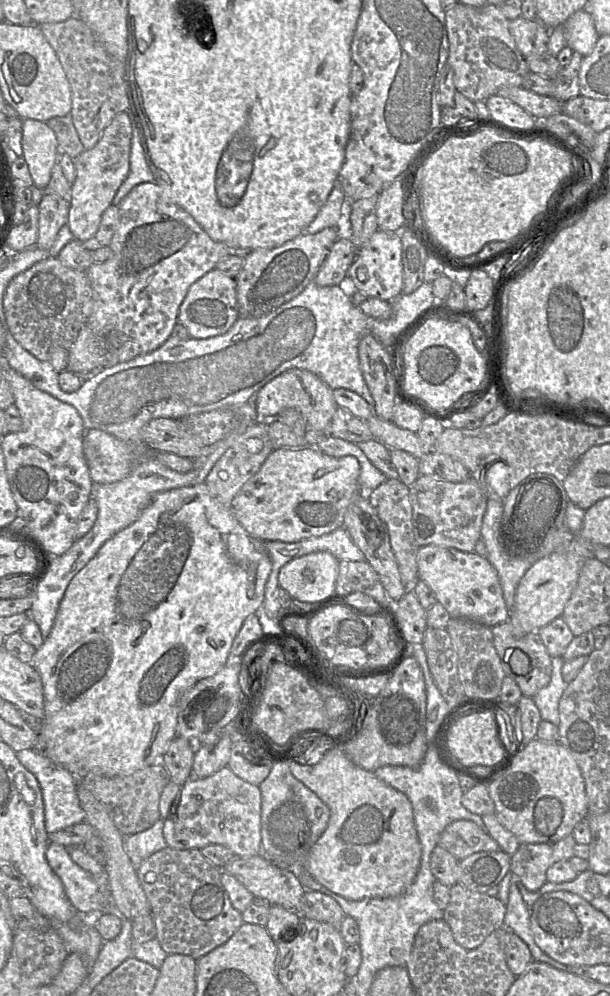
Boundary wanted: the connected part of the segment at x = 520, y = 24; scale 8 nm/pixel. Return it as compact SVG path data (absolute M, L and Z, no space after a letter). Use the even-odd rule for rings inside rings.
M522 17L510 20L509 31L524 57L548 53L550 29L536 20Z

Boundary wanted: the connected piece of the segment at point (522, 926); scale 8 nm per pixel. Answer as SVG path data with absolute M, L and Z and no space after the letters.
M512 876L508 903L506 904L504 927L512 931L527 944L533 960L547 963L558 970L569 972L567 965L558 963L558 961L548 957L534 942L533 933L530 927L529 908L525 904L516 883L513 883Z

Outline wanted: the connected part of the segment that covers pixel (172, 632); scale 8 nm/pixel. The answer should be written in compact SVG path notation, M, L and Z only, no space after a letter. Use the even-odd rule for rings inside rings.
M204 482L157 494L135 522L107 540L72 578L58 607L50 634L36 649L32 662L29 663L41 677L44 694L44 717L38 728L35 750L78 780L88 774L128 776L160 762L167 747L177 736L180 695L198 681L214 676L227 664L233 640L243 622L263 604L266 582L272 569L265 542L268 541L261 541L250 535L234 517L230 507L220 503Z

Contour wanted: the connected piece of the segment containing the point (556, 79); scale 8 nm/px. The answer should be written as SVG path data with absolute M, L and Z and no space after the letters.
M573 52L571 61L567 66L561 67L551 79L551 97L565 103L580 95L579 72L584 56Z

